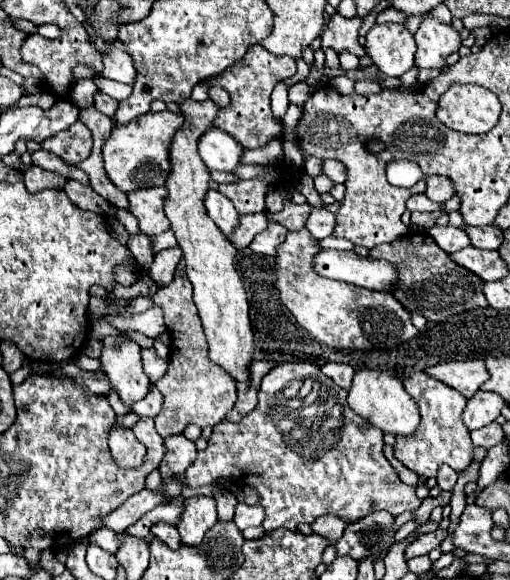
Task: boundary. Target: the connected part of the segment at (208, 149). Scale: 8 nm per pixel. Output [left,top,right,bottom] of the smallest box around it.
[197,127,243,171]

